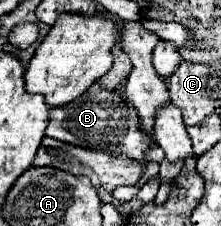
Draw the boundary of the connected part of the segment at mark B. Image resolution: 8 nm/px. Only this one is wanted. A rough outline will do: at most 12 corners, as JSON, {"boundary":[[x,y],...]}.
{"boundary":[[97,82],[51,108],[45,134],[145,162],[153,138],[117,90]]}

